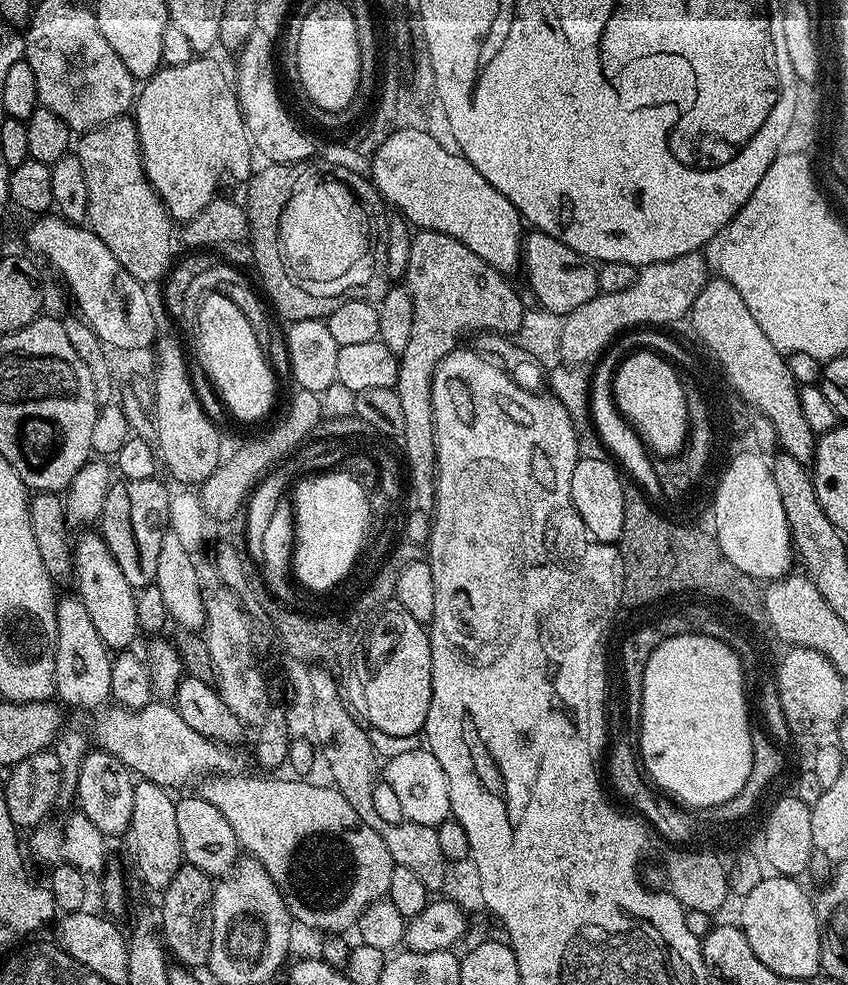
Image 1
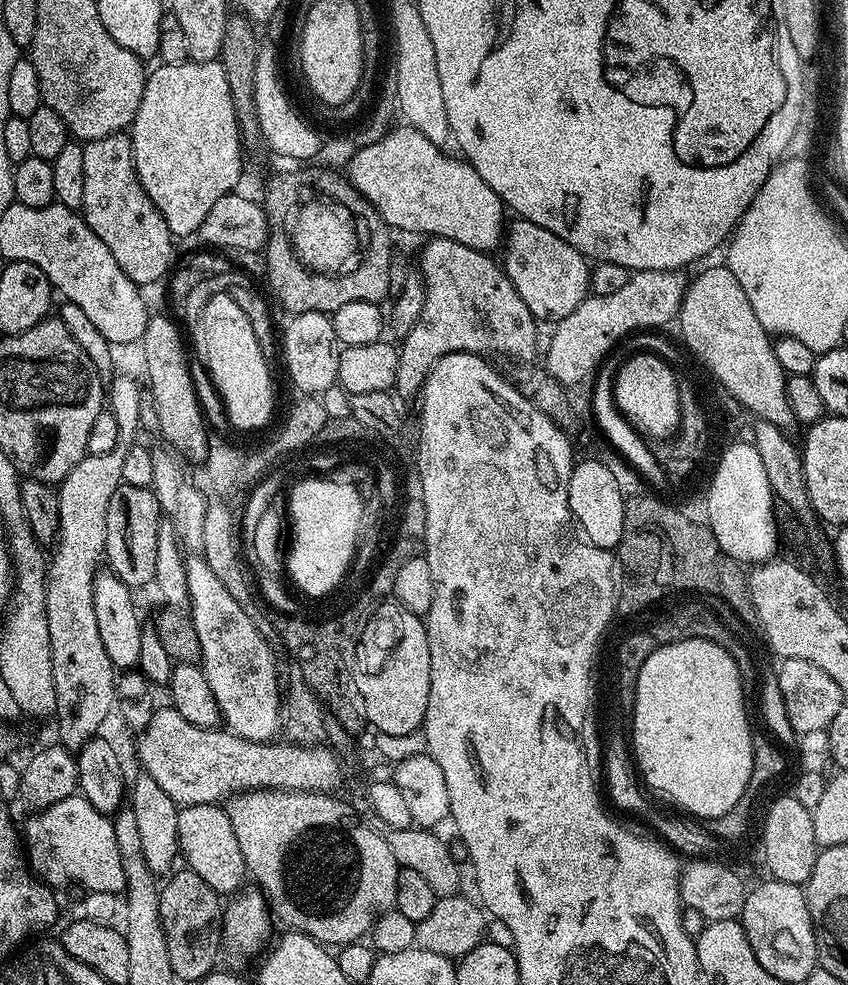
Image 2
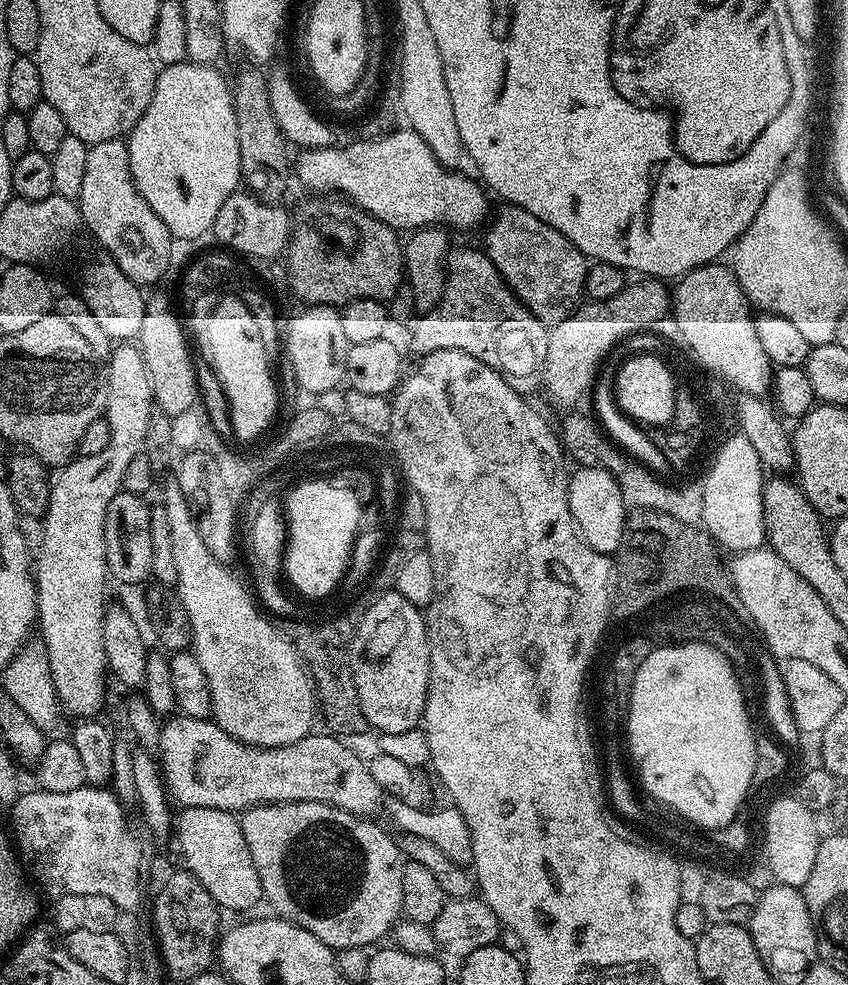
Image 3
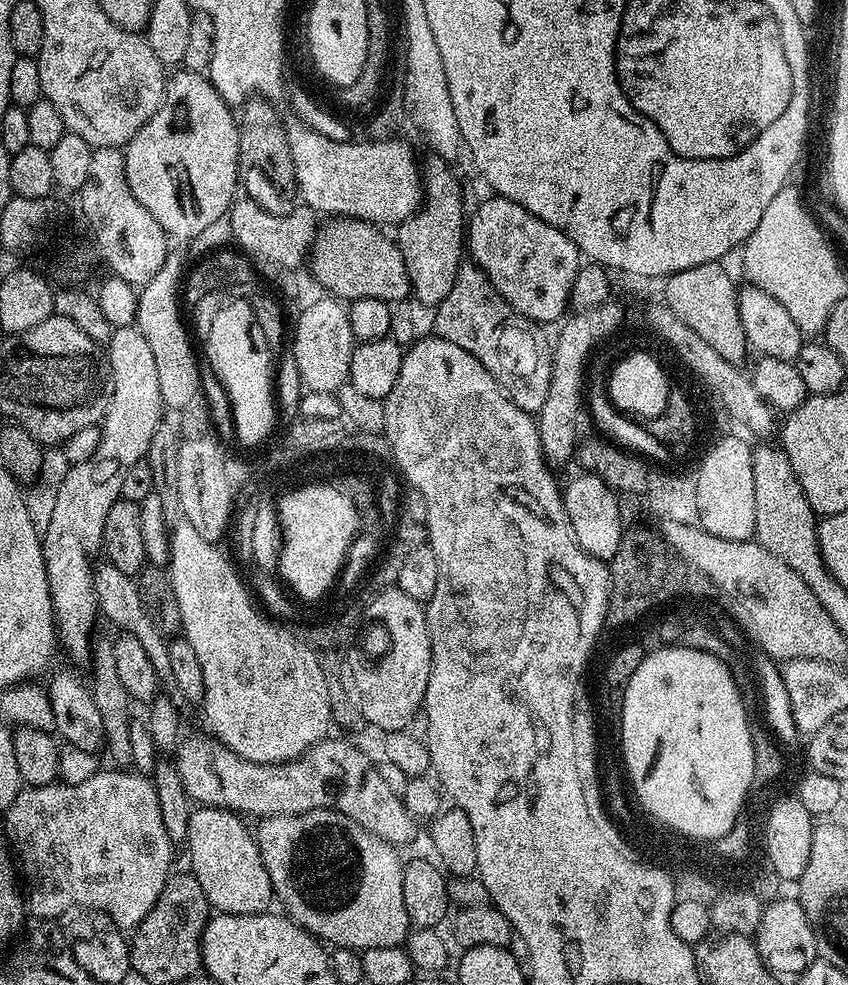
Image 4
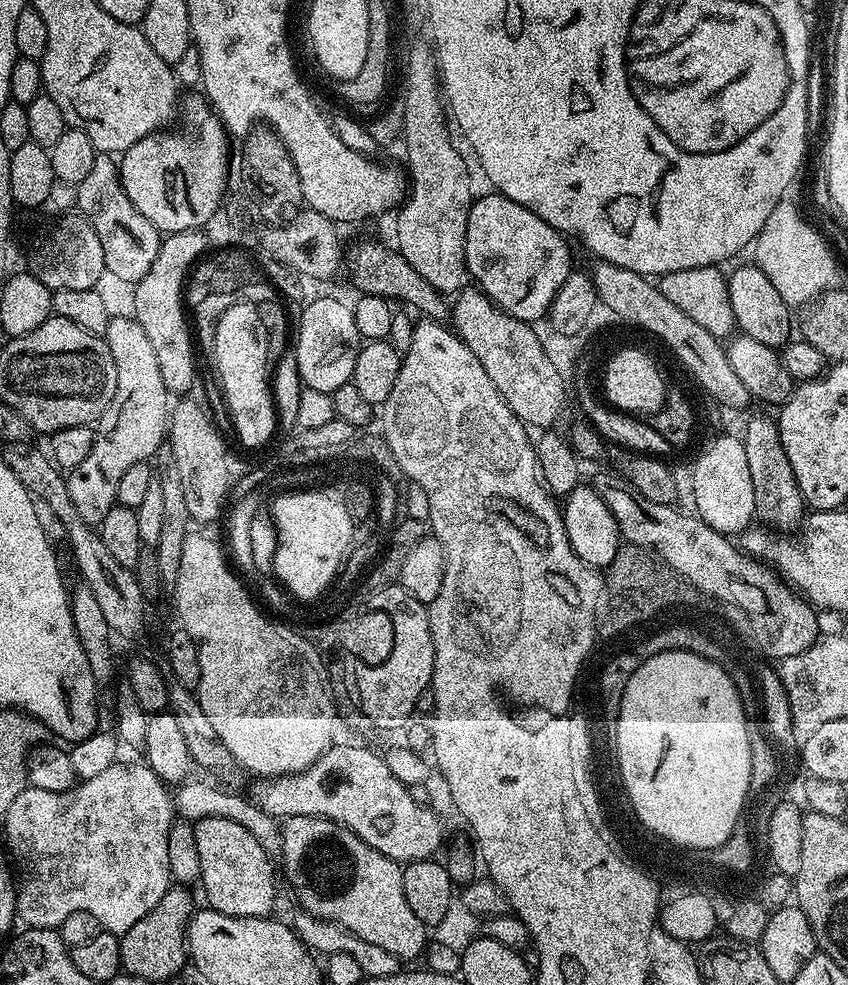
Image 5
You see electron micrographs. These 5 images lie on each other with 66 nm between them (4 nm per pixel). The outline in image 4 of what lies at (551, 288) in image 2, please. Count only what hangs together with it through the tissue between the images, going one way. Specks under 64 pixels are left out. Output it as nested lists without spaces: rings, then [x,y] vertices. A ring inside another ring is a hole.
[[[495,194],[489,197],[489,200],[482,201],[473,212],[471,209],[466,220],[466,252],[471,263],[476,264],[486,274],[486,278],[490,278],[494,290],[498,290],[498,294],[506,298],[506,302],[510,302],[510,306],[518,314],[541,326],[548,326],[551,320],[559,321],[565,315],[563,312],[567,313],[570,308],[570,290],[582,263],[580,251],[562,230],[554,230],[554,226],[542,222],[542,218],[518,206],[518,202],[510,202],[510,198]]]

